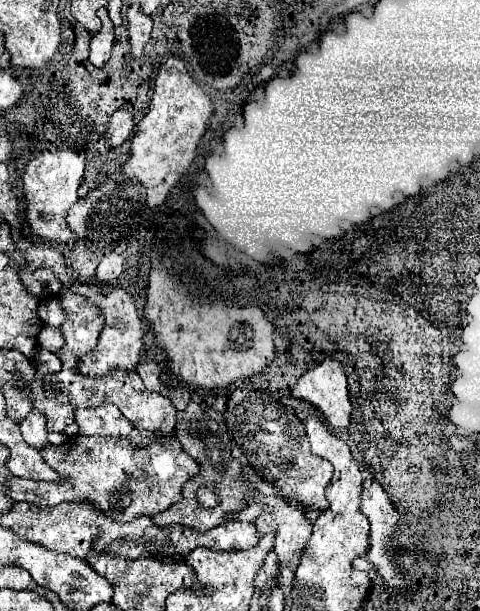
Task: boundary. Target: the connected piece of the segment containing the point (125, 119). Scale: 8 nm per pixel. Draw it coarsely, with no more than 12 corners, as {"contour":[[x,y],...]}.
{"contour":[[117,110],[105,136],[111,146],[121,146],[135,126],[127,110]]}

